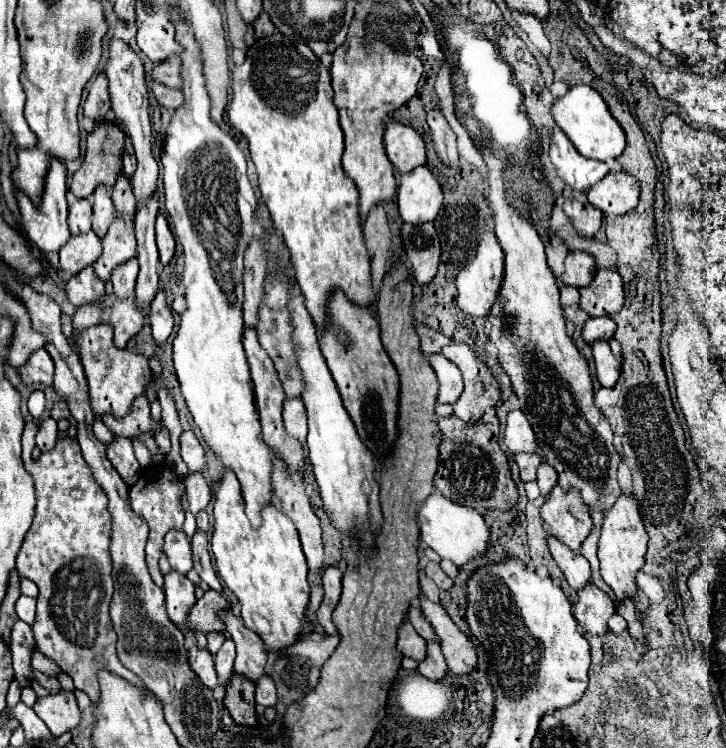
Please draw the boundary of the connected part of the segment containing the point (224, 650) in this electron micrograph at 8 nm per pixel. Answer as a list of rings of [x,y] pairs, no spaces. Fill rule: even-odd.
[[[228,638],[222,648],[216,654],[216,672],[218,672],[218,680],[222,686],[226,686],[232,678],[232,664],[234,664],[234,642]]]

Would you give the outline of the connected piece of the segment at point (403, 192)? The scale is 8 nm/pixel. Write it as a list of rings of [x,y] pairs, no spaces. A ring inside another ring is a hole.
[[[420,166],[400,176],[396,198],[404,222],[432,222],[442,206],[442,188],[430,170],[426,166]]]

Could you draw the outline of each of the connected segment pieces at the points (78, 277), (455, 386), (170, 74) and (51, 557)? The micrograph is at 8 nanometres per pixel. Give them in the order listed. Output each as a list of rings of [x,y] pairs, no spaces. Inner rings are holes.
[[[88,266],[82,272],[74,274],[66,282],[66,294],[68,294],[68,300],[76,308],[80,308],[80,306],[86,306],[86,304],[100,302],[104,298],[106,290],[104,290],[104,282],[100,282],[100,278],[96,278],[94,270]]]
[[[430,354],[428,362],[430,362],[430,366],[434,368],[434,372],[438,376],[438,384],[440,384],[438,402],[442,402],[442,404],[454,404],[460,398],[462,390],[464,390],[460,370],[456,368],[456,364],[452,364],[442,354]]]
[[[170,56],[164,62],[156,62],[152,68],[152,78],[166,86],[180,88],[180,60],[176,56]]]
[[[36,426],[24,428],[22,460],[34,478],[36,514],[18,552],[16,568],[40,588],[36,620],[32,624],[36,650],[54,660],[62,672],[74,678],[76,688],[84,690],[96,702],[100,694],[96,670],[112,670],[128,678],[128,682],[142,684],[116,656],[116,632],[108,614],[114,592],[110,578],[112,516],[108,496],[94,482],[92,470],[84,462],[74,438],[60,438],[54,450],[42,452],[38,460],[32,460],[26,448],[34,448],[34,434]]]

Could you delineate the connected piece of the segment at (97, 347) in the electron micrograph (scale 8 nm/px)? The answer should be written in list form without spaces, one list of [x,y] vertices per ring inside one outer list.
[[[100,324],[84,330],[76,344],[80,348],[80,360],[88,378],[90,402],[94,412],[98,416],[102,416],[108,410],[112,410],[114,414],[124,414],[124,410],[128,410],[128,402],[140,396],[148,384],[148,376],[150,376],[148,360],[140,354],[118,350],[112,342],[112,328],[108,324]]]

